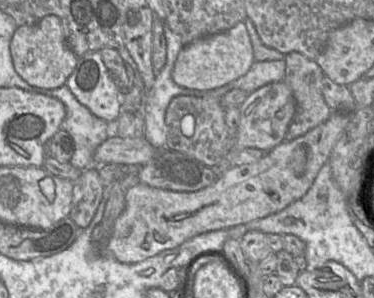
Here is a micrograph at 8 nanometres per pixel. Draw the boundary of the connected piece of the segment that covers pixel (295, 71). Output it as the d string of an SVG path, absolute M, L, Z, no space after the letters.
M299 52L286 54L284 61L286 69L283 81L291 89L296 101L296 112L285 136L285 141L292 141L325 122L333 112L322 94L322 79L325 76L322 68L314 60Z

